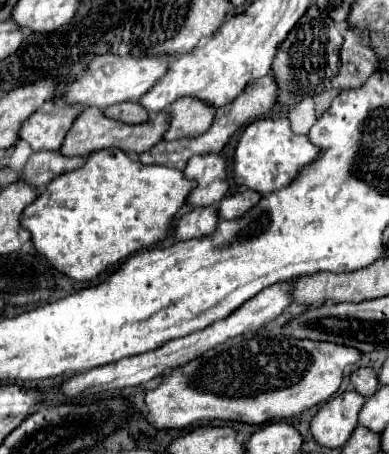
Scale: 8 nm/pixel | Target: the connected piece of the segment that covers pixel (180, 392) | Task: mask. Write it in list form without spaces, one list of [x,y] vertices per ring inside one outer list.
[[[268,328],[258,332],[246,332],[236,336],[200,358],[188,362],[182,368],[176,368],[164,374],[162,384],[156,390],[146,392],[146,406],[148,406],[148,420],[156,428],[178,428],[186,430],[198,422],[210,420],[234,420],[246,424],[264,424],[280,418],[298,416],[304,410],[326,402],[342,382],[342,372],[346,366],[356,364],[362,358],[362,352],[344,344],[332,342],[314,342],[314,340],[298,340],[282,334],[272,334]]]

